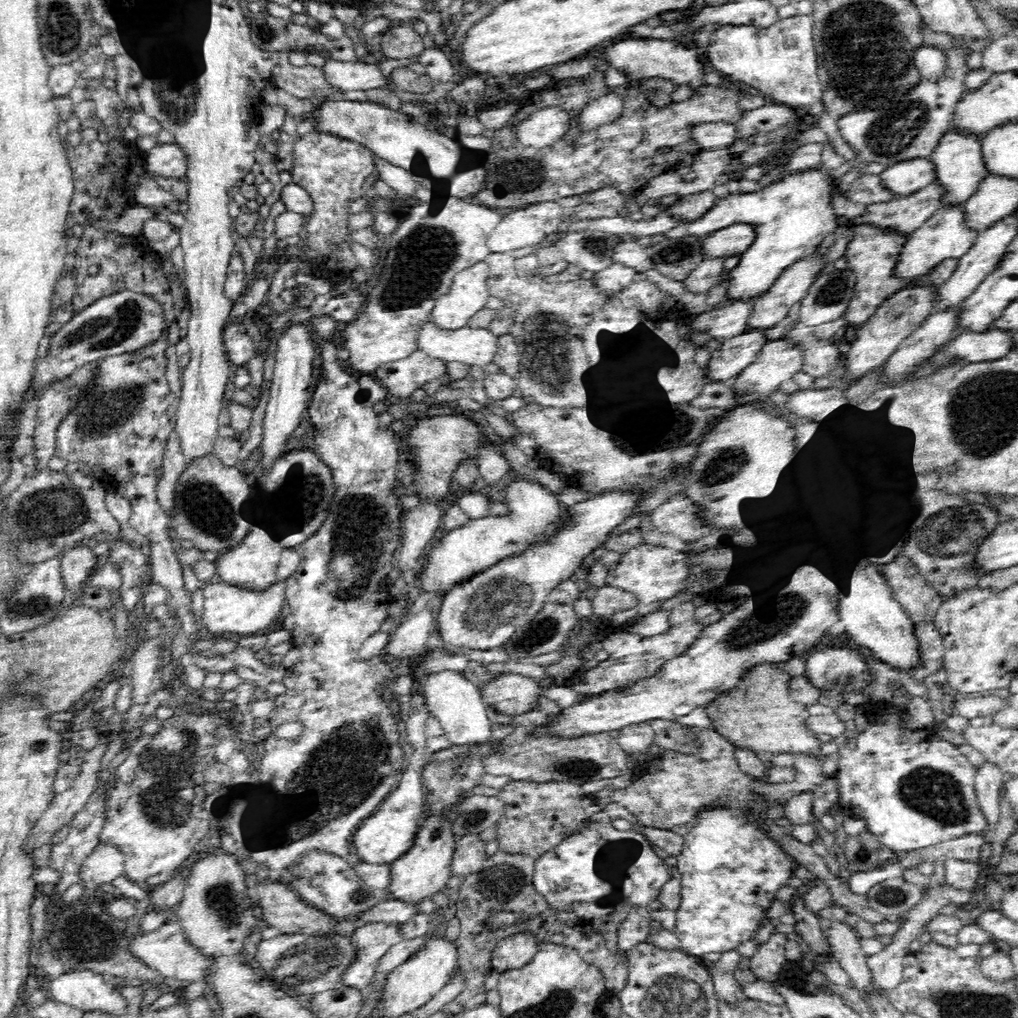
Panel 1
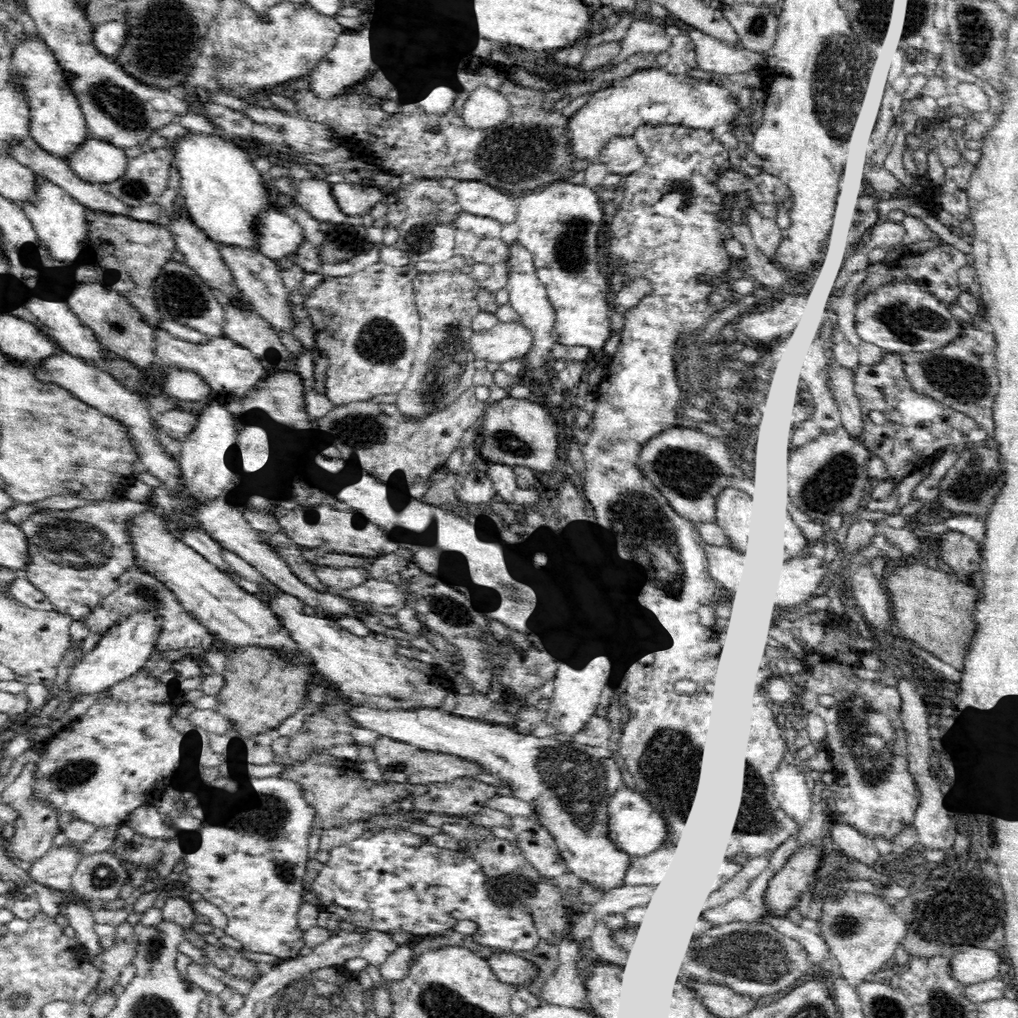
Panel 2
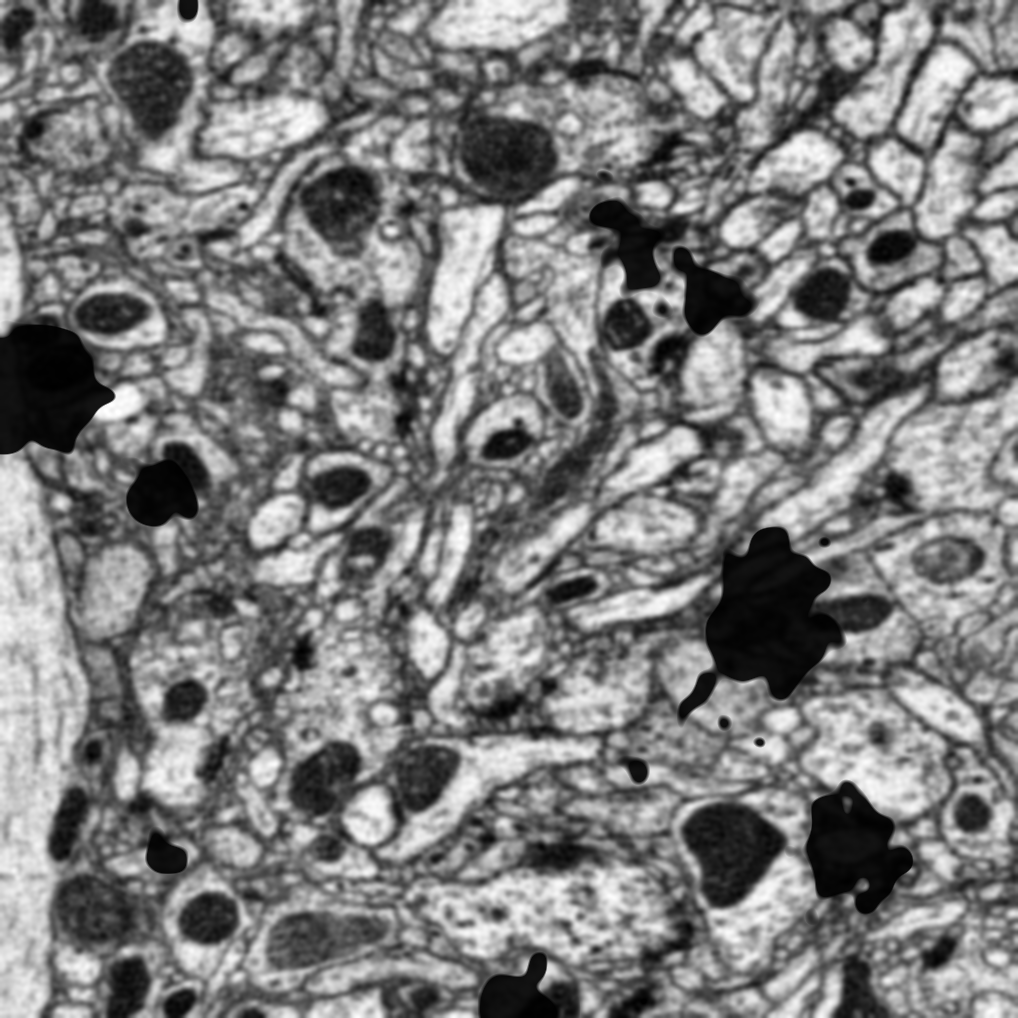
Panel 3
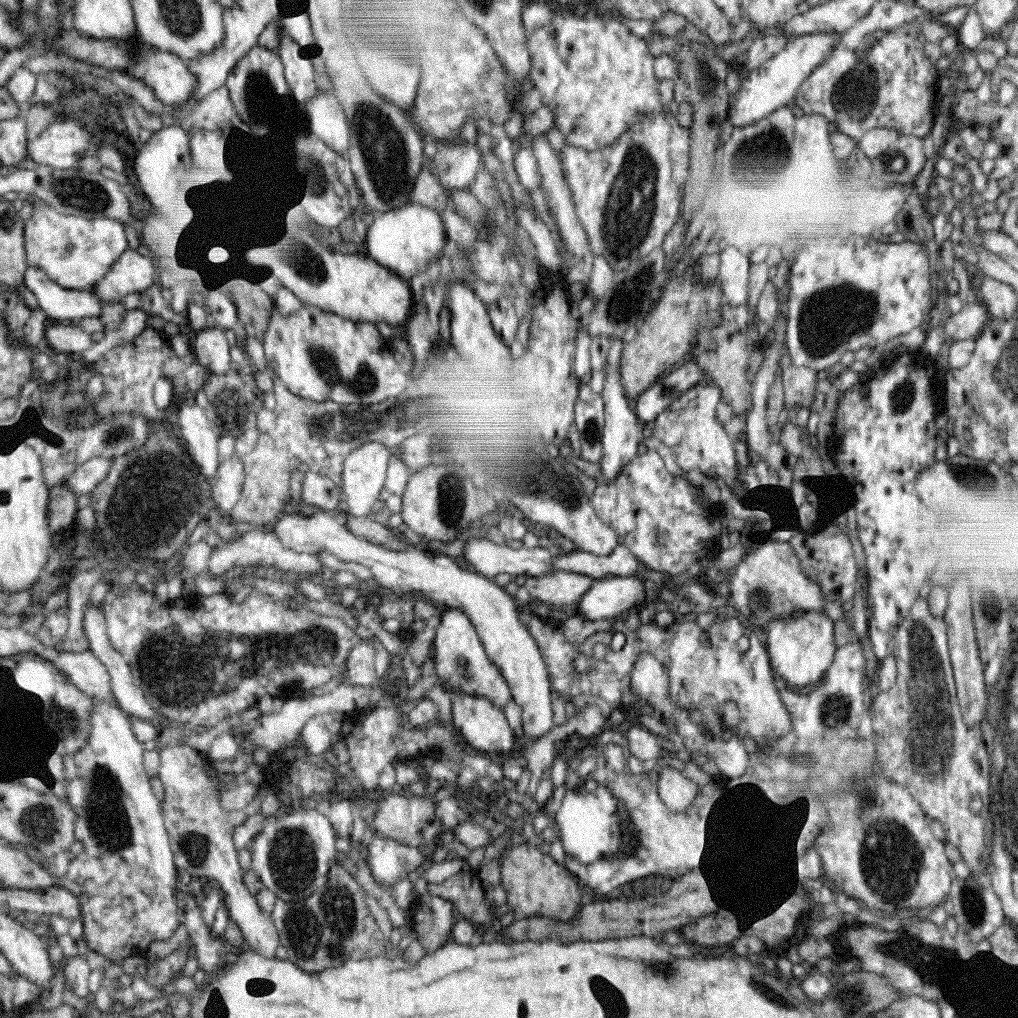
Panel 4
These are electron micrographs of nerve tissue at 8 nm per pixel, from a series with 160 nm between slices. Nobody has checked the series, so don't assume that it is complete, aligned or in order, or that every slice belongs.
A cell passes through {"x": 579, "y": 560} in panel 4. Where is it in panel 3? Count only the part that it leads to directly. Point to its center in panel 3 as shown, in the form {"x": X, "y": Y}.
{"x": 440, "y": 701}

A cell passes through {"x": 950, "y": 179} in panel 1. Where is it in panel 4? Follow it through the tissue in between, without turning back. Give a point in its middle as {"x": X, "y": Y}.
{"x": 104, "y": 10}

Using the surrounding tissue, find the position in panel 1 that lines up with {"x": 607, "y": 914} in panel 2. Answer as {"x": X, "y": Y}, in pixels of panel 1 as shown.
{"x": 416, "y": 911}

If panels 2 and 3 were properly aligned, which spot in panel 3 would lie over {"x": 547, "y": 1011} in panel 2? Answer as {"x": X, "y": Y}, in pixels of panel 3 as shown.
{"x": 435, "y": 1014}

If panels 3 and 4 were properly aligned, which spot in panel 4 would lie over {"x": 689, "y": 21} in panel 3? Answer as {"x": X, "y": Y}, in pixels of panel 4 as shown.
{"x": 41, "y": 283}

